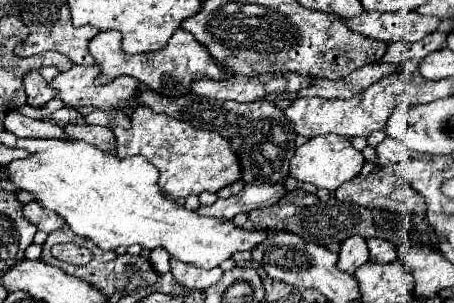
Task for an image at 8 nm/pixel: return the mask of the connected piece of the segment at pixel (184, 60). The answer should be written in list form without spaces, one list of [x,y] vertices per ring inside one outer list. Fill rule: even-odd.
[[[177,29],[169,39],[167,47],[159,49],[157,53],[139,53],[139,55],[127,55],[121,51],[121,35],[117,31],[101,31],[89,41],[89,53],[101,71],[99,77],[95,79],[97,85],[105,85],[105,81],[111,81],[113,77],[119,75],[131,75],[157,93],[163,93],[167,97],[181,97],[187,95],[189,83],[193,79],[223,79],[223,71],[213,63],[205,47],[183,29]]]

